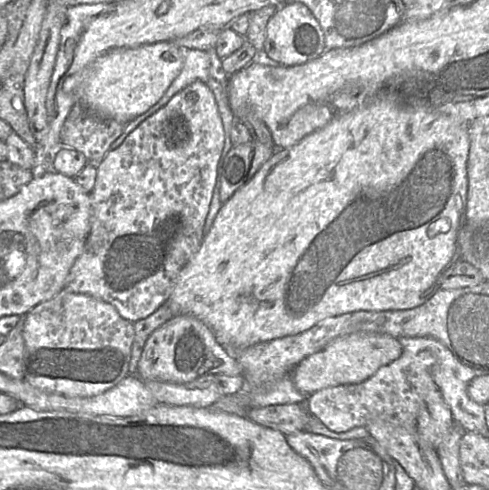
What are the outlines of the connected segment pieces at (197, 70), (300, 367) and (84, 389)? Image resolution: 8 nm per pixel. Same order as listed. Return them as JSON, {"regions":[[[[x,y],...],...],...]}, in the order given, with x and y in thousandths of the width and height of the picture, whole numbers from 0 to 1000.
{"regions":[[[[372,96],[374,137],[362,157],[348,171],[331,198],[301,227],[280,237],[254,257],[252,269],[227,294],[225,304],[235,304],[258,284],[258,280],[299,241],[331,220],[360,190],[389,173],[401,163],[423,171],[427,151],[429,116],[423,104]]],[[[726,680],[693,688],[658,714],[611,739],[597,755],[603,790],[628,808],[663,792],[746,780],[773,755],[814,733],[824,708],[806,688],[773,680]]],[[[129,590],[51,641],[47,773],[74,792],[139,810],[204,806],[268,765],[266,735],[274,684],[274,661],[247,647],[227,620]]]]}

